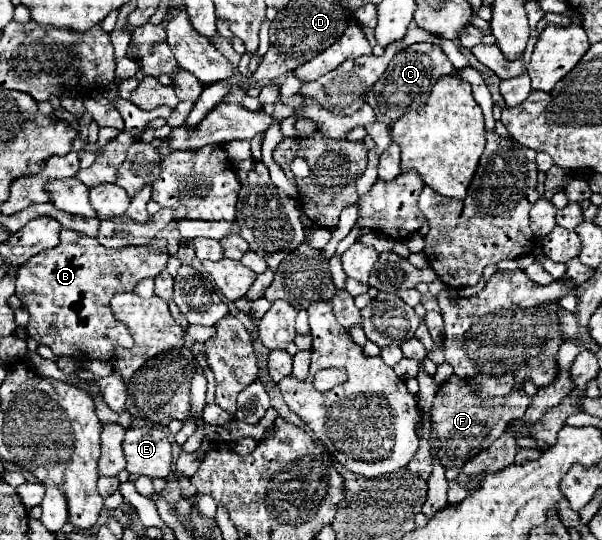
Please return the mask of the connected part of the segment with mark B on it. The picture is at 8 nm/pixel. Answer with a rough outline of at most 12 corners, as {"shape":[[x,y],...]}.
{"shape":[[61,230],[25,262],[29,338],[111,362],[133,336],[111,298],[167,254]]}

